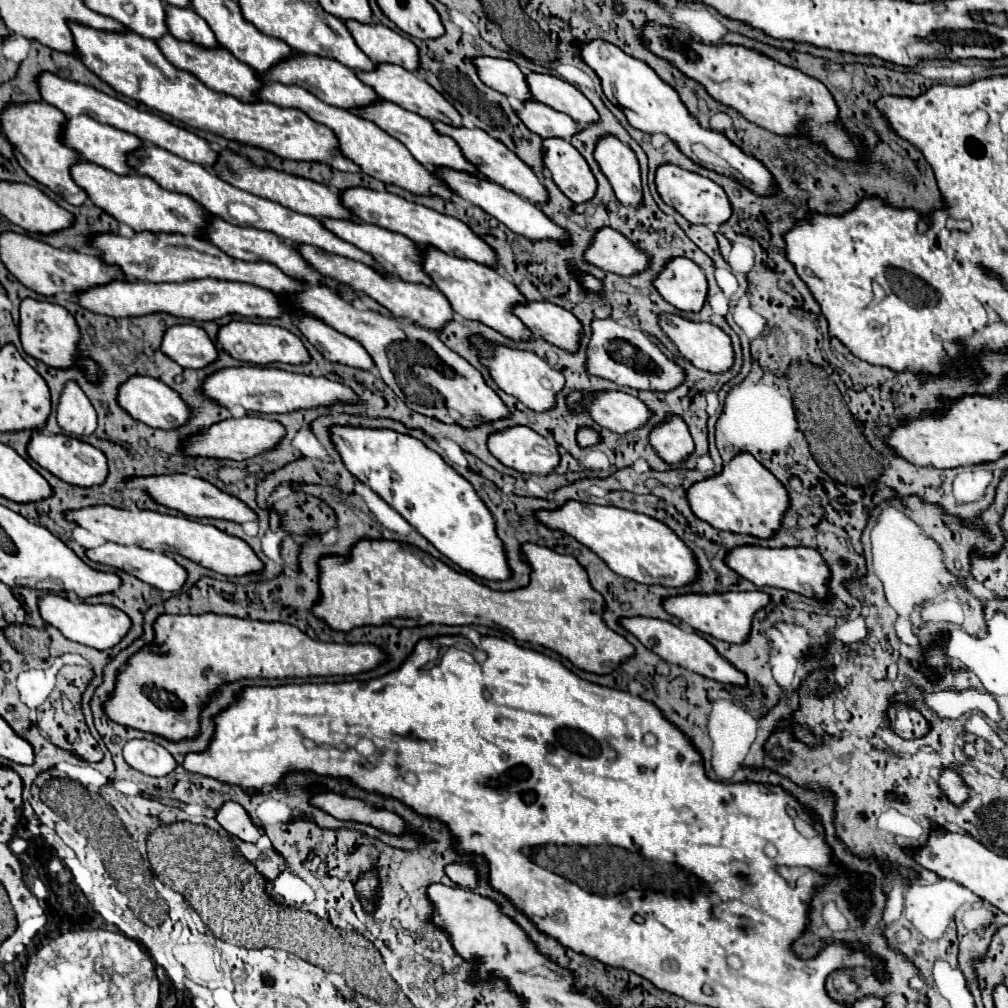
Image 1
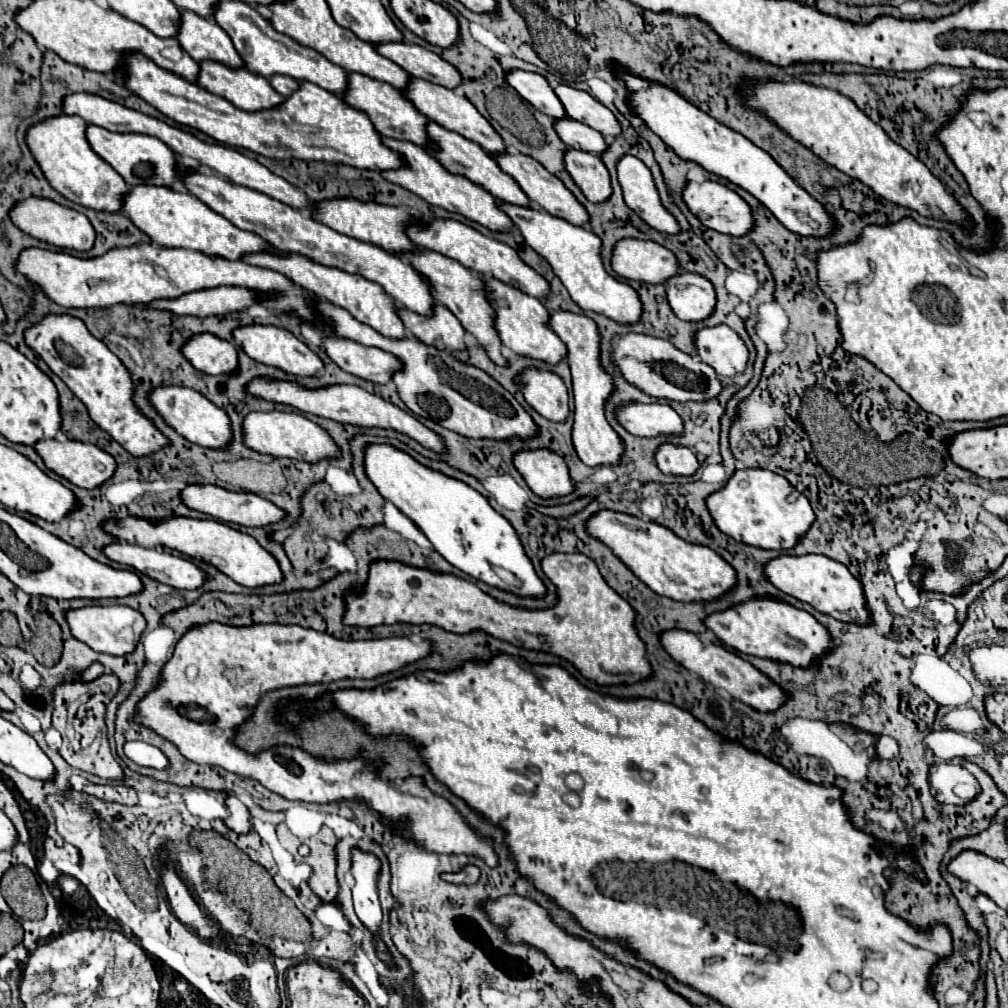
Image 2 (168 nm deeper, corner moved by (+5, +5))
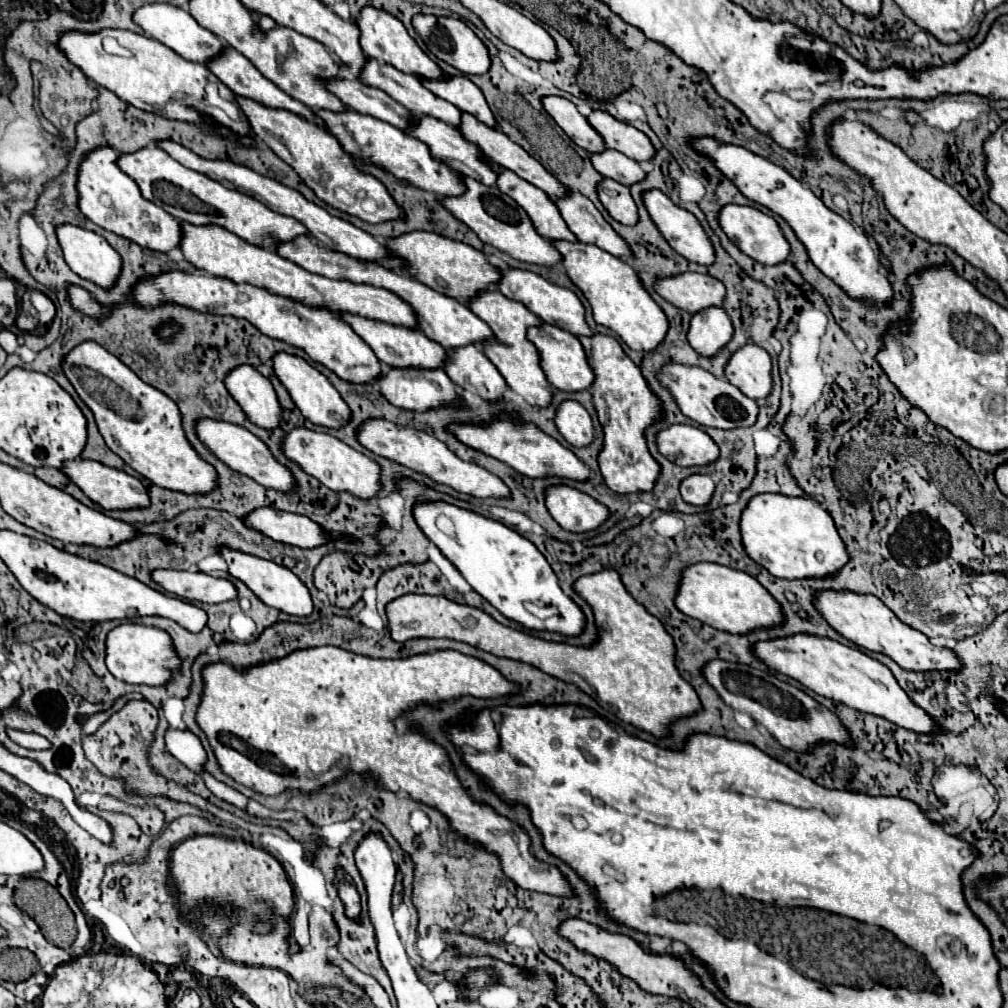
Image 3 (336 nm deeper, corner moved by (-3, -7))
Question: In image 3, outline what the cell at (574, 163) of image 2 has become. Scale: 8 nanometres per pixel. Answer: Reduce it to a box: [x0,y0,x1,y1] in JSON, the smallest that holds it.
[599,179,639,225]

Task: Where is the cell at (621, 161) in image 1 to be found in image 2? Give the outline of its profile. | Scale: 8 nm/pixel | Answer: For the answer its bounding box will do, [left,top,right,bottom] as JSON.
[617,155,679,233]

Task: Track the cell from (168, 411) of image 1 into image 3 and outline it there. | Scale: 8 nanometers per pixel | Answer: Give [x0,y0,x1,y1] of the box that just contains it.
[197,419,297,493]

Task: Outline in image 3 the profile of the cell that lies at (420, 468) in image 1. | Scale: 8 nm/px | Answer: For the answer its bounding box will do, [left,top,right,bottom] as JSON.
[415,503,587,637]

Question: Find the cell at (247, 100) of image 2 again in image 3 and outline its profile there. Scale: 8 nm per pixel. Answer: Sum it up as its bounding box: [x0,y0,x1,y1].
[237,97,405,223]

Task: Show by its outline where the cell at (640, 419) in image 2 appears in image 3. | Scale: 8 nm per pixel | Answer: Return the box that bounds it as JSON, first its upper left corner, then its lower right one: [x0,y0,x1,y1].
[657,425,719,467]

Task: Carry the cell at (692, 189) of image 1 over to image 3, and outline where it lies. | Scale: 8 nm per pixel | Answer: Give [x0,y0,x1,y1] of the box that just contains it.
[719,205,791,265]

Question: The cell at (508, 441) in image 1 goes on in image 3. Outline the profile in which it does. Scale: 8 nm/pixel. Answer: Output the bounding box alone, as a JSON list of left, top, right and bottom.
[547,485,611,533]

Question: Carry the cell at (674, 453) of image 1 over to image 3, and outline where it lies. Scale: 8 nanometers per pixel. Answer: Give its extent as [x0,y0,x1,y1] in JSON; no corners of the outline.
[681,475,715,507]

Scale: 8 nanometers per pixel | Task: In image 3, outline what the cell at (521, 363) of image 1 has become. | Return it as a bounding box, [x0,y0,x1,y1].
[555,401,595,447]

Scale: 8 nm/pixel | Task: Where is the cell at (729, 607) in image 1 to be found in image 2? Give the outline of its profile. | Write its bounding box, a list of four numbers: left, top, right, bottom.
[705,597,829,667]

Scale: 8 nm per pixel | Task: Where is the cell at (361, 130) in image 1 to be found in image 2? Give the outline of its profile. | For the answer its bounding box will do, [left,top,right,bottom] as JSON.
[381,137,513,231]

